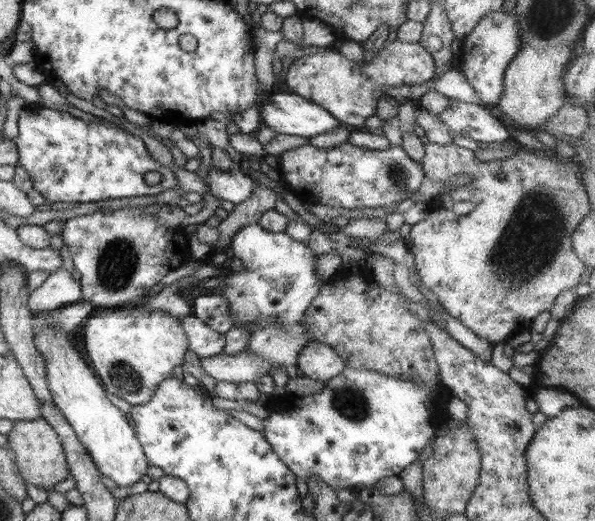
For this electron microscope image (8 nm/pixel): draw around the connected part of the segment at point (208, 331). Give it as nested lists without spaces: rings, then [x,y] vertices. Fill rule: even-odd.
[[[193,313],[180,318],[180,321],[189,340],[189,350],[198,355],[200,359],[224,353],[225,334],[209,327]]]

